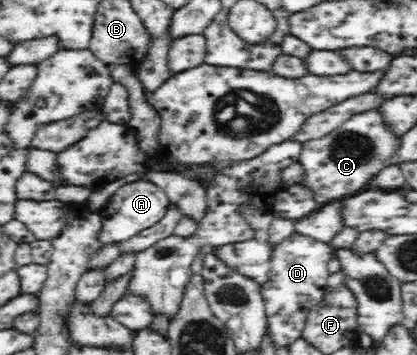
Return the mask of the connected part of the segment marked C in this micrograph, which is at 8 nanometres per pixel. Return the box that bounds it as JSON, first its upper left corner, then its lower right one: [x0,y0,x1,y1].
[298,110,401,205]

